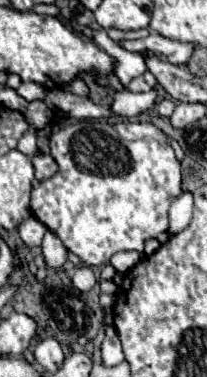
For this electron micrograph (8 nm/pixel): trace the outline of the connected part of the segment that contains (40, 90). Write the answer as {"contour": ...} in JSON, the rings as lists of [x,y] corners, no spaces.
{"contour":[[[22,83],[18,87],[18,93],[26,99],[26,101],[36,101],[36,99],[44,99],[48,89],[44,85],[38,85],[38,83]]]}

